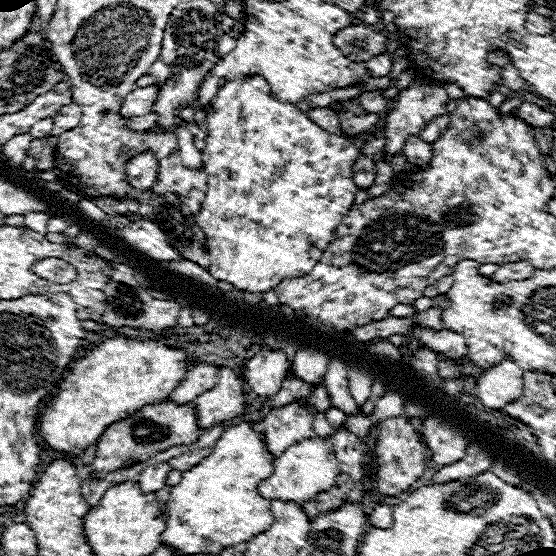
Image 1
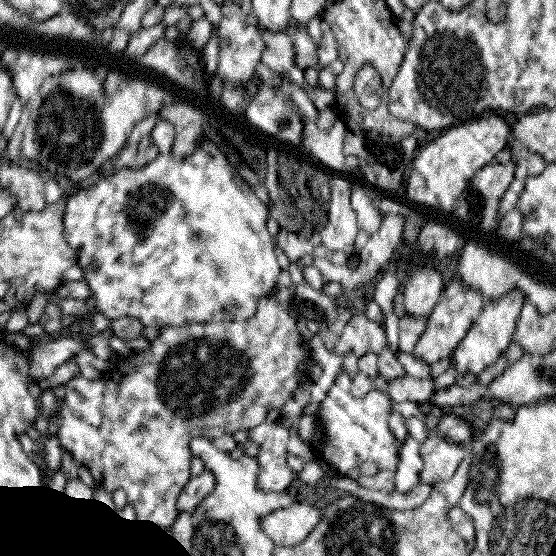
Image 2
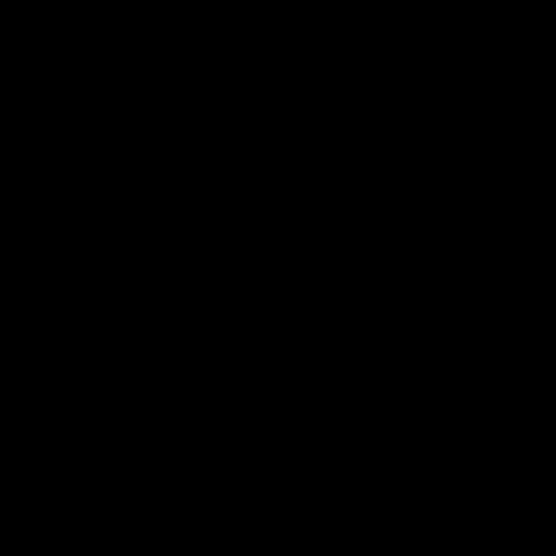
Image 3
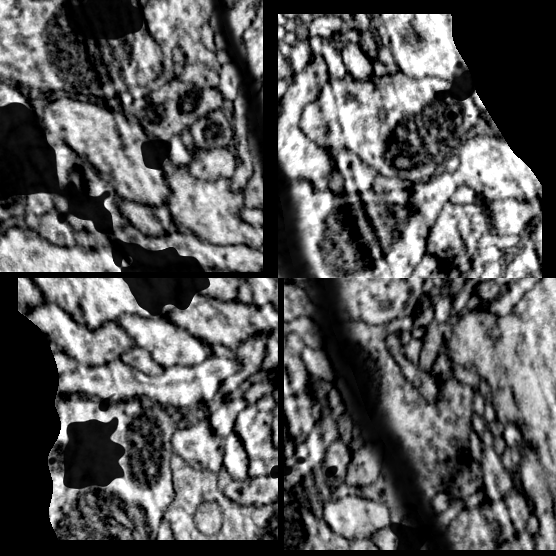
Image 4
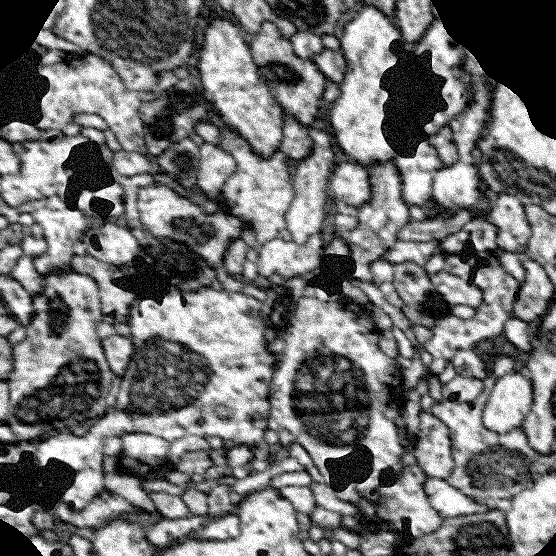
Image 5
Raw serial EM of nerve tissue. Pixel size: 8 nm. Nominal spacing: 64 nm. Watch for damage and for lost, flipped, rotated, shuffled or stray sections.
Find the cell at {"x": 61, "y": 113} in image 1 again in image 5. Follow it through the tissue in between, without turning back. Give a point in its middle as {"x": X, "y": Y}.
{"x": 5, "y": 262}

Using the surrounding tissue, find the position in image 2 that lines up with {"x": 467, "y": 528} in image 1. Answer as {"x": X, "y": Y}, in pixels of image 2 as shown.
{"x": 509, "y": 493}

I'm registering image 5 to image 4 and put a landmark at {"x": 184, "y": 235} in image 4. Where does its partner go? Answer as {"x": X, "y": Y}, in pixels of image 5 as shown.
{"x": 297, "y": 168}

